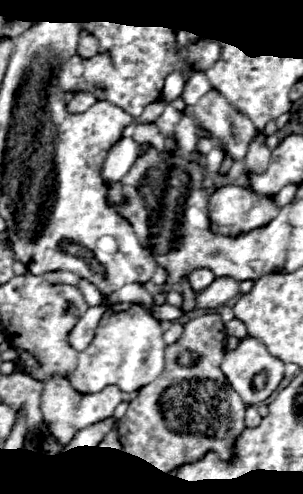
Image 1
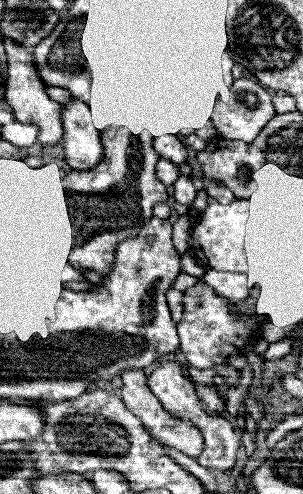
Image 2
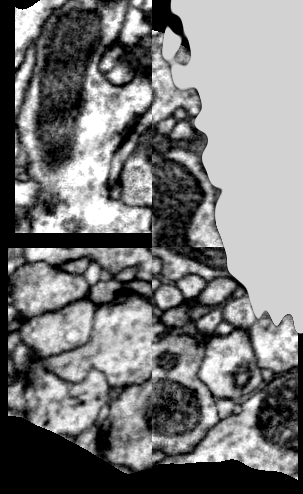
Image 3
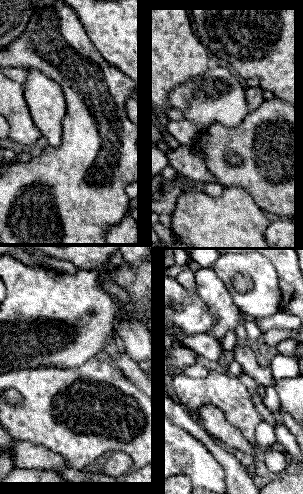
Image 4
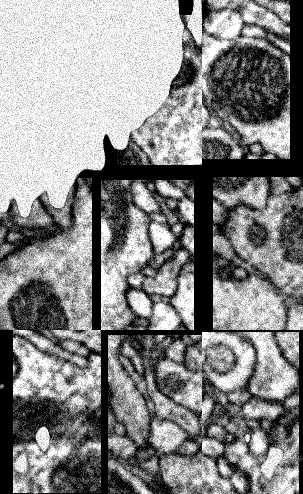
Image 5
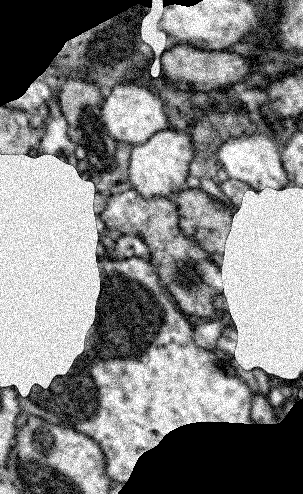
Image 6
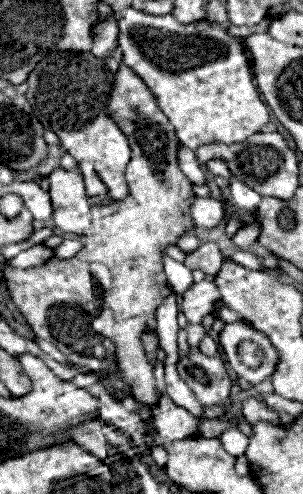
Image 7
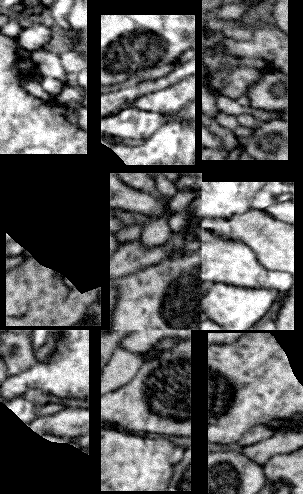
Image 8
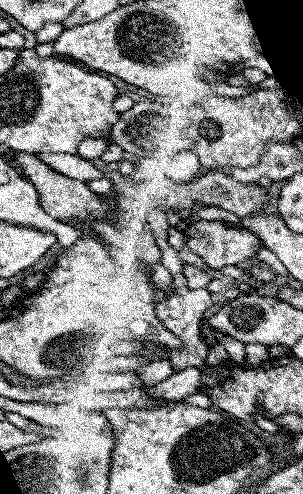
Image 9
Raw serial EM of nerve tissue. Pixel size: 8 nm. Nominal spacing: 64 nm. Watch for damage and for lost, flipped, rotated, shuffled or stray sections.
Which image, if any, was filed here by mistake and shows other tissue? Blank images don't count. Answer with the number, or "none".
6

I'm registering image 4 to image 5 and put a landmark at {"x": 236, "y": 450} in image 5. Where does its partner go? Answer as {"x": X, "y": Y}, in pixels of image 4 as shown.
{"x": 262, "y": 373}

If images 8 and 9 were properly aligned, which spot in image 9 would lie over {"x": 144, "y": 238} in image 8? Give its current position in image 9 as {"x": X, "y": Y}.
{"x": 171, "y": 381}

